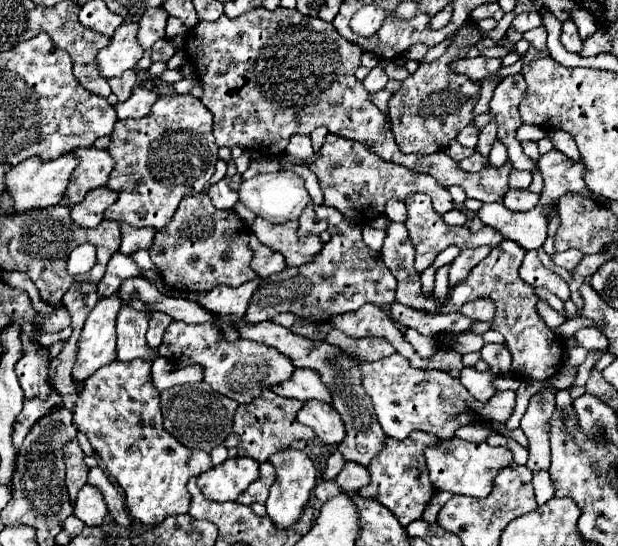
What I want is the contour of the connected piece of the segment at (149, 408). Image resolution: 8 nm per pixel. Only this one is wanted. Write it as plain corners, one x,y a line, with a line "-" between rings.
114,360
100,368
84,380
84,390
74,406
74,422
90,438
110,476
122,486
130,516
146,526
156,526
168,514
188,512
190,492
186,484
192,476
210,470
212,460
208,452
190,450
164,430
160,390
152,384
150,366
152,362
146,360

